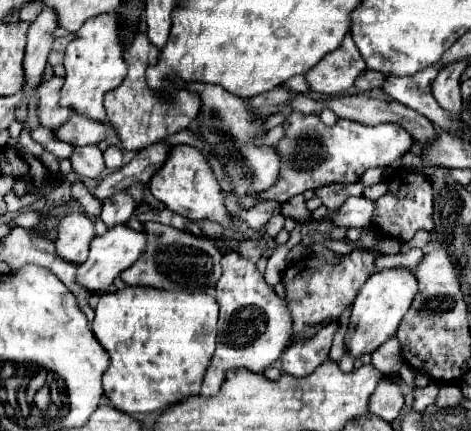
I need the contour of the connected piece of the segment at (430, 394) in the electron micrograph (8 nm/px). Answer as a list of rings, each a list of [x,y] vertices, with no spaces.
[[[431,380],[431,384],[427,388],[417,390],[415,392],[415,404],[413,404],[415,410],[423,412],[429,404],[433,404],[435,398],[437,398],[437,392],[439,392],[439,382],[435,382],[435,380]]]

